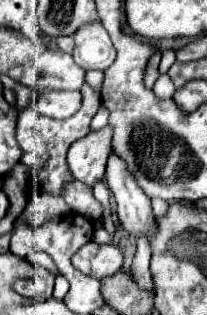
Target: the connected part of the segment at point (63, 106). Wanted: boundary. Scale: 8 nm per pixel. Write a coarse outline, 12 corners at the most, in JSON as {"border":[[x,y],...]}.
{"border":[[45,90],[39,112],[57,120],[81,108],[81,92]]}

